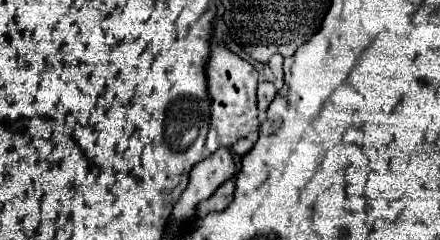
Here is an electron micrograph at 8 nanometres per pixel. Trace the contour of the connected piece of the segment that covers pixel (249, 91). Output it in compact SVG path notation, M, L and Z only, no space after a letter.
M211 45L211 57L207 61L207 85L211 95L211 125L207 133L207 155L213 155L213 151L227 147L233 153L233 145L247 137L251 131L259 129L257 119L257 77L259 73L253 69L251 63L243 61L229 49L221 45Z

